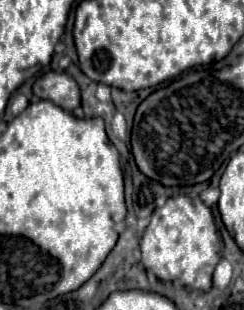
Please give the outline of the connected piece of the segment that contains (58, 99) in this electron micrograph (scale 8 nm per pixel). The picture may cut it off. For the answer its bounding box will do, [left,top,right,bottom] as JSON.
[33,70,81,112]

